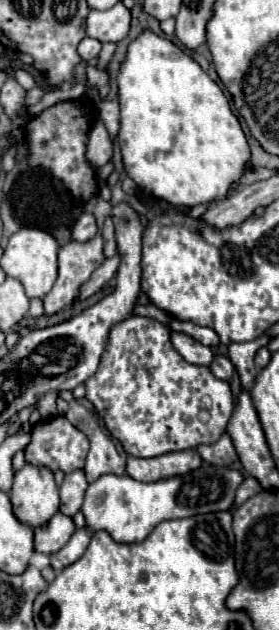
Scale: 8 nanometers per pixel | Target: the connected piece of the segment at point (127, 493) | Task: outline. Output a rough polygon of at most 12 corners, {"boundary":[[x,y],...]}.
{"boundary":[[203,463],[141,483],[103,475],[81,511],[139,543],[161,521],[229,511],[241,471]]}

